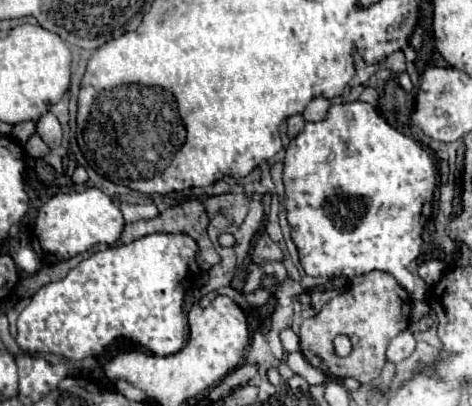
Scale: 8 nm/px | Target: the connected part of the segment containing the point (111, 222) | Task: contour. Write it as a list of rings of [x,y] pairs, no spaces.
[[[87,187],[85,191],[73,191],[73,193],[51,197],[39,209],[35,221],[35,235],[45,253],[55,255],[59,261],[65,261],[79,253],[85,253],[93,245],[99,243],[113,245],[121,237],[123,227],[125,227],[123,213],[111,201],[111,197],[97,187]]]

